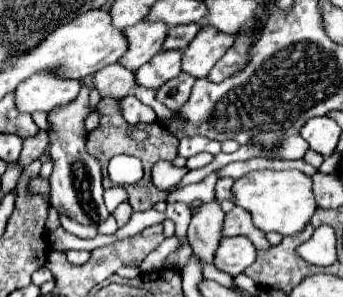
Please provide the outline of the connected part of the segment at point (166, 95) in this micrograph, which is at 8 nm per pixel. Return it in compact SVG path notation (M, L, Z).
M181 72L177 78L165 82L157 90L157 100L163 102L167 108L171 108L171 110L177 112L189 100L193 84L195 84L195 78L189 76L187 72Z

